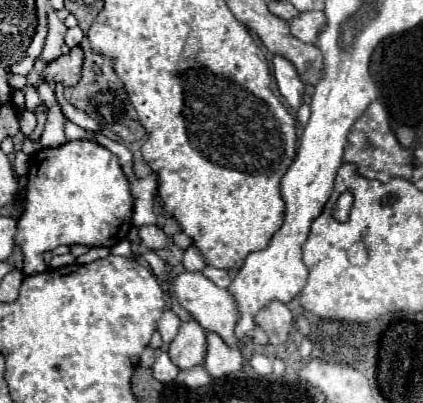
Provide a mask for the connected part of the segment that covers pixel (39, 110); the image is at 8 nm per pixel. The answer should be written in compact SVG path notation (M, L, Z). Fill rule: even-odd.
M40 101L40 105L38 105L32 113L34 113L36 119L38 119L38 129L30 135L30 139L38 139L38 135L42 135L42 131L44 131L44 123L46 123L46 117L48 117L48 107Z

